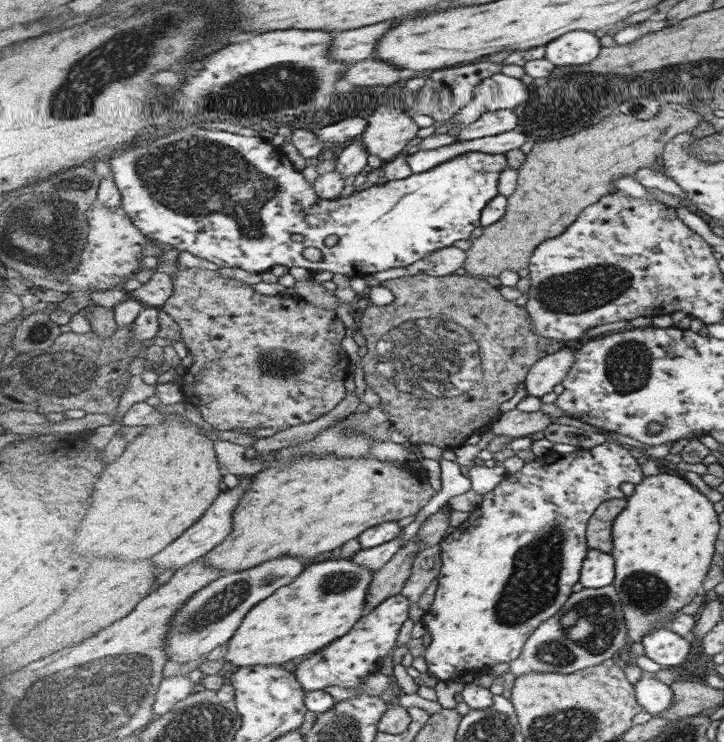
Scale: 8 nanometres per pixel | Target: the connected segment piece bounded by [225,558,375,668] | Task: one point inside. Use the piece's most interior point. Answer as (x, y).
(325, 603)

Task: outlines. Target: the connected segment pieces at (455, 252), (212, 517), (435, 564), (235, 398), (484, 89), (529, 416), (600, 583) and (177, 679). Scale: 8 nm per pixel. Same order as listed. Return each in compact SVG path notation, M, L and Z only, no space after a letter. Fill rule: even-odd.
M453 246L432 252L427 258L419 259L410 265L390 268L388 271L374 272L373 277L379 283L389 279L396 279L406 276L426 274L429 276L444 277L455 272L461 273L461 269L467 260L467 251L460 247Z
M250 475L238 476L239 483L236 487L232 489L224 489L224 491L216 498L216 502L213 503L213 508L209 514L205 514L205 520L201 520L201 524L195 524L193 528L189 528L189 532L185 532L185 536L181 536L181 540L175 540L169 548L165 548L165 552L157 554L153 560L159 568L183 568L187 564L191 564L197 556L205 556L209 550L217 548L231 532L233 532L233 512L235 508L239 506L241 498L243 495L251 488L252 483L254 482L253 477Z
M440 544L427 548L416 556L411 576L406 580L402 593L412 602L419 602L425 590L438 578L443 564Z
M176 264L176 270L172 275L174 284L174 293L171 298L161 307L167 312L180 326L181 337L189 350L194 356L194 361L190 367L185 368L183 381L181 382L182 391L184 392L185 401L200 416L201 422L208 427L218 430L237 430L237 428L273 428L279 430L297 426L297 424L307 424L313 422L317 418L323 418L325 414L329 414L333 408L337 408L337 404L341 404L345 400L345 378L351 376L350 368L335 368L335 366L347 366L349 364L349 354L343 351L343 338L347 336L345 330L345 322L337 316L337 312L327 310L327 308L317 308L313 304L309 304L301 296L293 296L284 298L282 294L267 296L255 292L255 288L251 284L245 284L219 274L215 270L206 270L203 268L186 268Z
M503 73L494 74L480 82L474 90L473 100L448 120L456 126L448 133L452 139L457 138L459 131L476 123L485 113L516 109L527 100L529 89L523 84L523 80Z
M514 408L502 413L500 418L491 425L495 436L510 436L513 438L529 437L535 432L544 431L553 422L553 416L542 408L535 412L522 412Z
M601 550L588 551L580 583L585 588L603 588L615 582L615 558Z
M187 675L171 676L161 682L157 693L157 702L153 707L153 712L160 717L169 713L176 704L184 701L189 695L195 693L193 682Z

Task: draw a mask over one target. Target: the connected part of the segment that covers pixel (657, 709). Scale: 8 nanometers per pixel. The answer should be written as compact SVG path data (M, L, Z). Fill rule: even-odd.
M643 673L634 686L639 704L651 716L661 718L661 714L667 714L673 708L675 691L671 689L671 685L667 686L661 680L657 680L655 674Z

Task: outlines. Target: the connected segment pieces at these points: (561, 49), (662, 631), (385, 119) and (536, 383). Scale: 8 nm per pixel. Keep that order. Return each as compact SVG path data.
M569 32L546 46L546 58L558 67L581 66L593 62L602 51L601 42L591 32Z
M657 628L642 640L645 656L658 663L661 667L675 667L687 662L691 652L691 638L684 637L670 628Z
M385 106L367 119L367 130L358 140L366 146L369 154L378 156L383 165L417 141L415 136L419 126L403 110Z
M563 347L560 351L538 360L529 371L525 382L527 394L540 399L541 396L553 392L553 388L557 384L562 384L569 371L572 370L574 362L577 360L578 349Z

